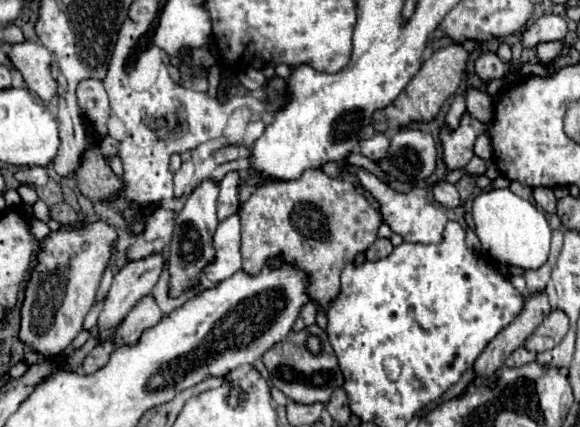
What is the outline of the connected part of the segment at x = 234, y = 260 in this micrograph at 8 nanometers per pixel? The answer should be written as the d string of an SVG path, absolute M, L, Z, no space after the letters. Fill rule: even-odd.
M238 212L218 224L212 244L214 244L216 256L214 256L212 264L208 264L208 268L204 268L204 276L216 284L220 280L230 278L236 270L242 268L242 264L240 264L240 216L238 216Z

